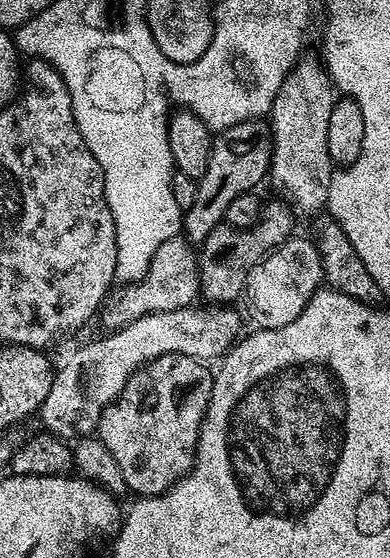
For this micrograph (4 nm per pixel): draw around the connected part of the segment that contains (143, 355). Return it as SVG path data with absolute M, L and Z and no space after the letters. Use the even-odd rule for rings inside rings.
M193 304L182 309L143 314L119 330L105 333L105 338L96 338L78 347L53 373L50 392L46 392L46 400L38 411L38 419L44 425L41 427L61 440L91 435L100 425L102 412L145 362L153 362L163 354L186 355L203 362L222 358L239 339L241 313L230 306L198 307Z

